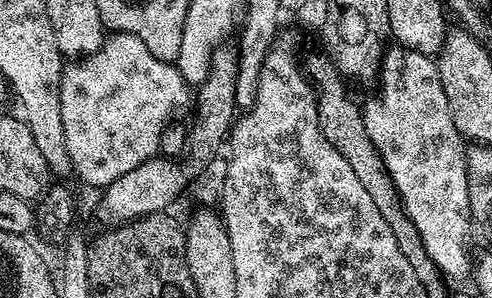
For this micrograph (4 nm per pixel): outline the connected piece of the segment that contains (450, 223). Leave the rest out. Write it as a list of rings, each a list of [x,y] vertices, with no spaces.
[[[390,47],[380,58],[380,72],[377,74],[378,94],[370,102],[361,106],[364,127],[368,139],[379,152],[392,183],[403,203],[403,209],[416,225],[424,248],[432,257],[432,262],[451,282],[462,281],[471,276],[472,253],[470,257],[470,192],[468,191],[468,171],[466,170],[467,142],[462,133],[452,123],[452,111],[448,111],[448,99],[444,95],[444,83],[440,83],[438,62],[433,57],[420,55],[401,47]]]

